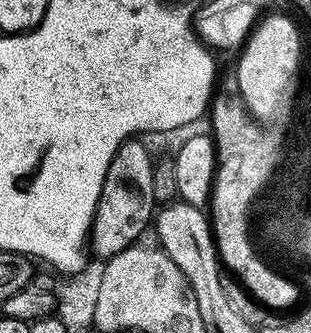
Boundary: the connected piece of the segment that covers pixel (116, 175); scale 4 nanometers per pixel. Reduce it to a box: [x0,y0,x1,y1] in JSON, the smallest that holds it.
[90,140,158,260]

